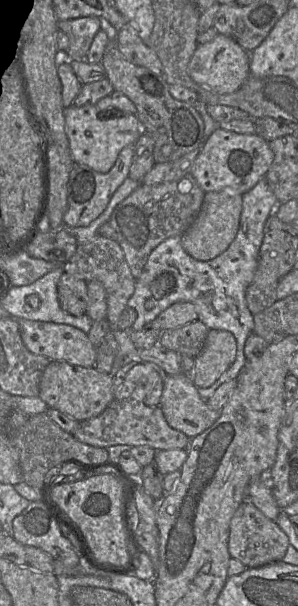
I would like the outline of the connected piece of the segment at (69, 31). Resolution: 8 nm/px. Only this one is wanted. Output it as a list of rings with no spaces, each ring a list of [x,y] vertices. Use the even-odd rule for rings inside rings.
[[[88,16],[59,20],[58,28],[69,37],[67,58],[70,61],[86,60],[94,37],[101,30],[101,19],[96,16]]]

